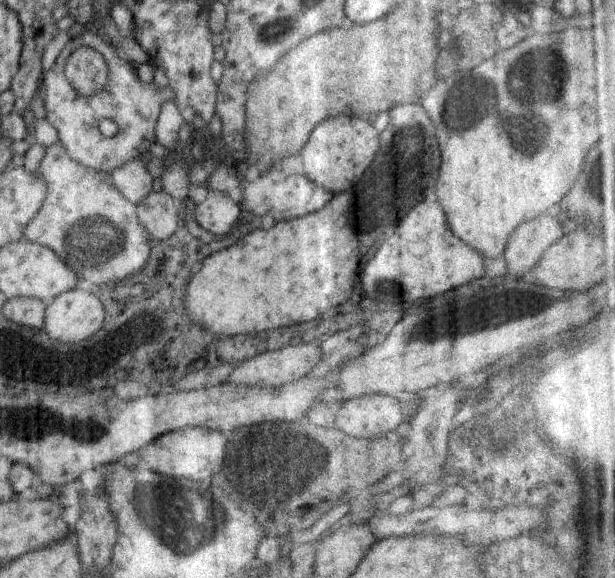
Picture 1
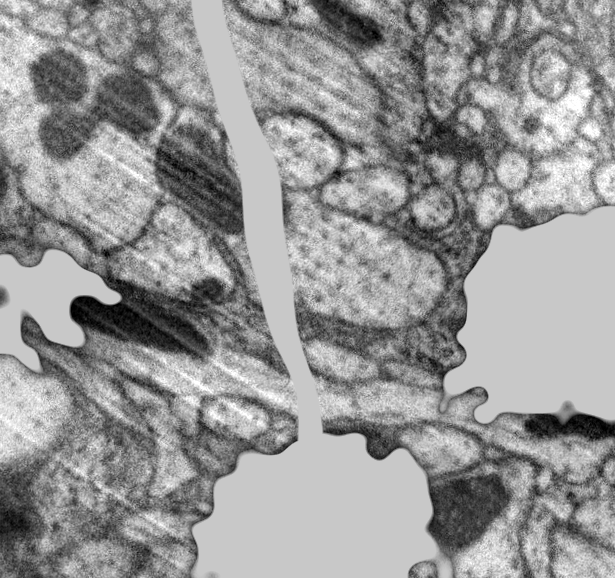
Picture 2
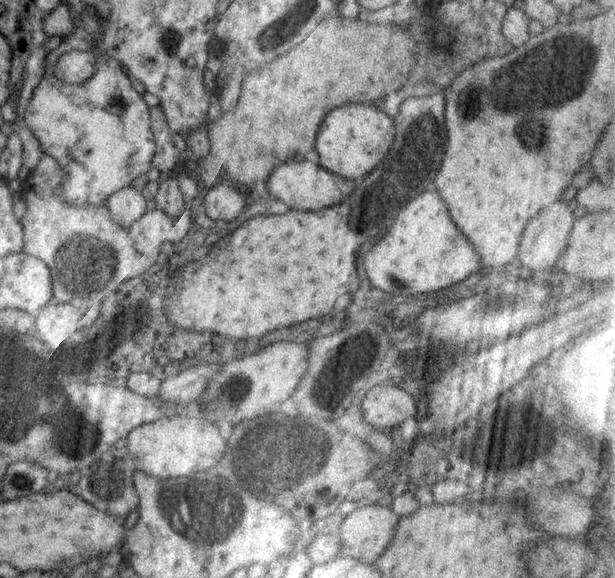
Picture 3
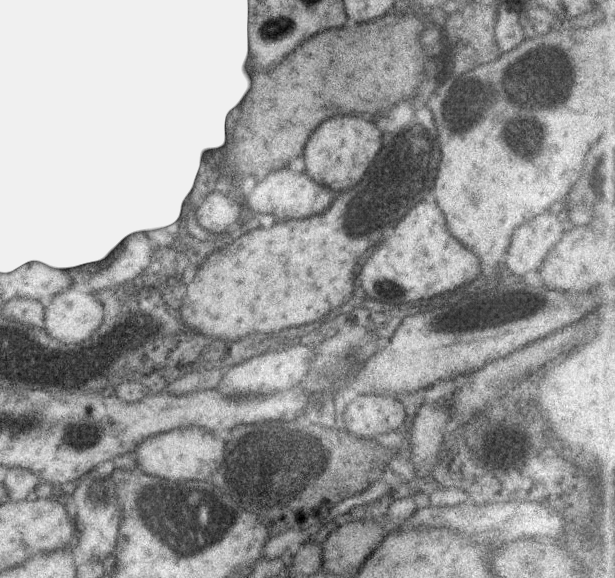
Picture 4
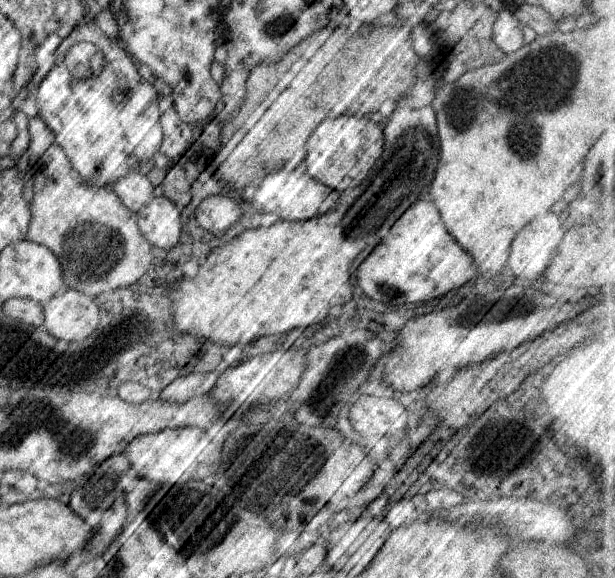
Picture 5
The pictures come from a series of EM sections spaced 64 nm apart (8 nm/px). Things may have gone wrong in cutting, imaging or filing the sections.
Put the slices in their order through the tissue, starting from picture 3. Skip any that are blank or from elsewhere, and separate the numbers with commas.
3, 5, 4, 1, 2

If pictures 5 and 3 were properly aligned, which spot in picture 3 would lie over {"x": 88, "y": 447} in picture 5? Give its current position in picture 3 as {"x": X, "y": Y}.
{"x": 96, "y": 437}

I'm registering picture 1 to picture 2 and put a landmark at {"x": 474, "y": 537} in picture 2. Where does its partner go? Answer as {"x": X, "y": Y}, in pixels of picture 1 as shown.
{"x": 162, "y": 540}

